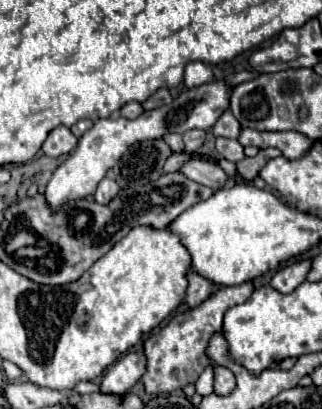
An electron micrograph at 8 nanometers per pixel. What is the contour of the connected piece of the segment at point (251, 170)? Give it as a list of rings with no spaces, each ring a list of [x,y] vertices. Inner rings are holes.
[[[262,148],[254,158],[244,158],[244,160],[238,162],[236,166],[238,166],[240,174],[242,174],[246,180],[254,180],[256,174],[258,174],[258,170],[260,170],[268,160],[278,158],[278,156],[282,156],[282,152],[280,152],[278,148]]]

